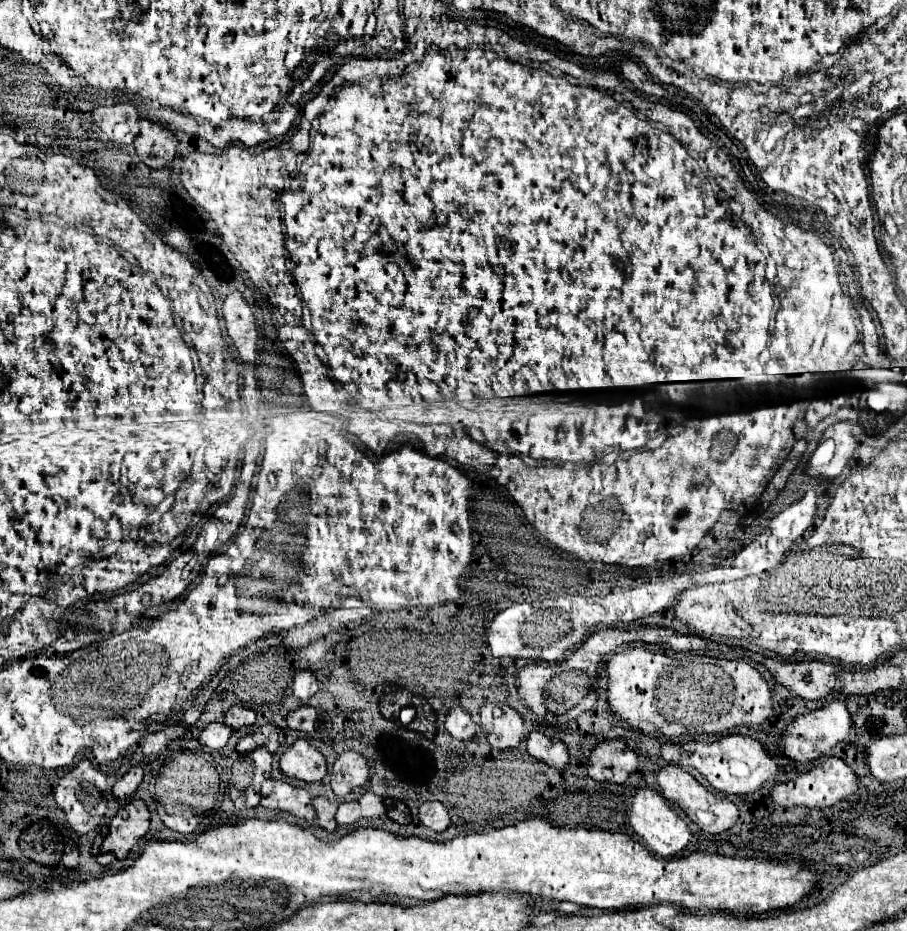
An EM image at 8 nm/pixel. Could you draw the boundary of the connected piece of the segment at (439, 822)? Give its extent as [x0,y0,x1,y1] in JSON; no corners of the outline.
[418,802,450,832]

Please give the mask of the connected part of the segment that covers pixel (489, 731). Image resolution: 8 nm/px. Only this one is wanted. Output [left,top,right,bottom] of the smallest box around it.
[480,704,524,748]

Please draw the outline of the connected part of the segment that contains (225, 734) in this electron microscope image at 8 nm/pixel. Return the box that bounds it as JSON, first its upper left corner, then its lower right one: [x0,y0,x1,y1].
[200,722,232,750]

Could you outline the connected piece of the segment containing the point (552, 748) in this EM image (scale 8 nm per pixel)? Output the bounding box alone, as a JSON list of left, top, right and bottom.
[526,730,570,770]

